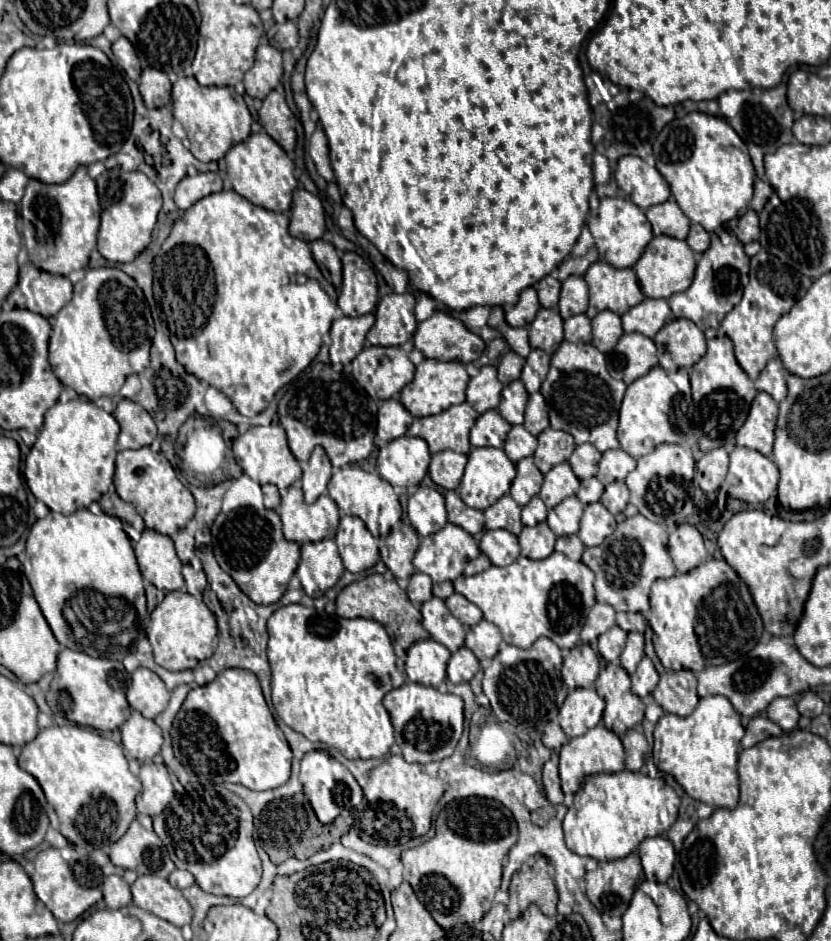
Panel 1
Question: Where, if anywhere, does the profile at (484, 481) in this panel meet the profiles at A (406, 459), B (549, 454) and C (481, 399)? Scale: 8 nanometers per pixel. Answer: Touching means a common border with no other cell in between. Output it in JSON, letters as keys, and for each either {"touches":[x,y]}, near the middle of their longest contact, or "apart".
{"A":"apart","B":"apart","C":"apart"}

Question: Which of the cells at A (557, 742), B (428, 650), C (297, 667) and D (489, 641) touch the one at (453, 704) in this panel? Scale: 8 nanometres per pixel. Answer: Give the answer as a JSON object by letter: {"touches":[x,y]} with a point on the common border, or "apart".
{"A":"apart","B":{"touches":[421,683]},"C":{"touches":[387,709]},"D":"apart"}

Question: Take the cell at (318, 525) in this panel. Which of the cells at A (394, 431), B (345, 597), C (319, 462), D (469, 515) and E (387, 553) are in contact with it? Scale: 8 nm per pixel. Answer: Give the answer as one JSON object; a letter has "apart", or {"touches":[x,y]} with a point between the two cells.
{"A":"apart","B":"apart","C":{"touches":[303,496]},"D":"apart","E":"apart"}

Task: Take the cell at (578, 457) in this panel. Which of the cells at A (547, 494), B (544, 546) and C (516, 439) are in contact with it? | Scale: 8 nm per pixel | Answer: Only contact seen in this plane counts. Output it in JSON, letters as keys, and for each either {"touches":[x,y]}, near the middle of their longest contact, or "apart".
{"A":{"touches":[573,471]},"B":"apart","C":"apart"}

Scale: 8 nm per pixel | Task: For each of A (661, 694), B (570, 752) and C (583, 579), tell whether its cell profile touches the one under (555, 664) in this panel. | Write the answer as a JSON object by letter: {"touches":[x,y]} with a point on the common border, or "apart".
{"A":"apart","B":"apart","C":{"touches":[533,643]}}

